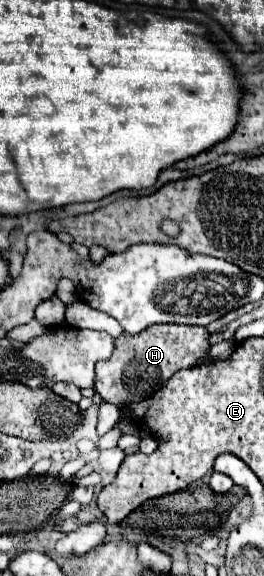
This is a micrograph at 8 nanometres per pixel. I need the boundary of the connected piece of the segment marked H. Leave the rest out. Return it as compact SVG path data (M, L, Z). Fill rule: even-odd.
M150 325L138 335L122 333L114 343L114 353L106 361L96 365L96 385L94 389L100 397L114 405L138 403L146 397L152 397L176 371L192 367L198 359L208 355L208 331L206 327L190 325Z

